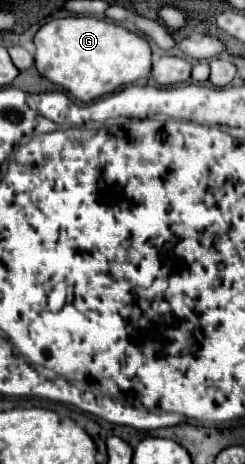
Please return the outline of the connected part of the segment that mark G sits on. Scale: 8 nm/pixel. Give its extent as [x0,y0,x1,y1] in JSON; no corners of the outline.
[33,16,151,102]

